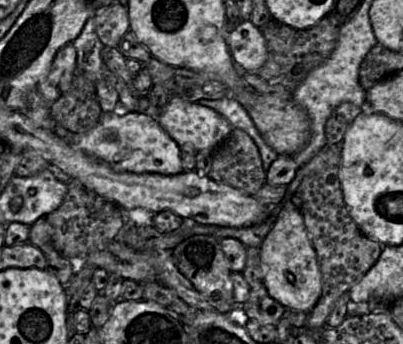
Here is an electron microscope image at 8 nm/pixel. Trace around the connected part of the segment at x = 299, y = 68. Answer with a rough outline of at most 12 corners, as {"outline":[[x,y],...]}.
{"outline":[[326,17],[306,29],[271,18],[260,29],[267,60],[243,79],[292,99],[331,56],[340,28]]}

